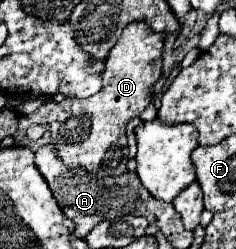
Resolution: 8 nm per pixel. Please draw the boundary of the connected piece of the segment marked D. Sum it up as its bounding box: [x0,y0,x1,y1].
[51,23,165,175]

